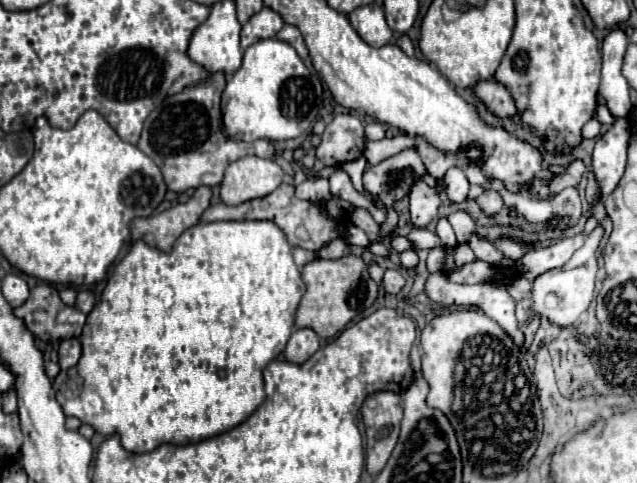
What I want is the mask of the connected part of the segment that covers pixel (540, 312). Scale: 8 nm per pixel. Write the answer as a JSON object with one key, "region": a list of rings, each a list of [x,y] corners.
{"region":[[[595,228],[585,244],[573,254],[573,258],[563,264],[561,268],[553,268],[547,270],[543,274],[539,274],[533,280],[533,288],[531,288],[531,308],[529,308],[529,320],[533,318],[547,318],[551,324],[557,324],[561,328],[571,326],[591,304],[593,300],[593,288],[595,288],[595,274],[597,274],[597,248],[599,242],[603,238],[603,230]]]}

